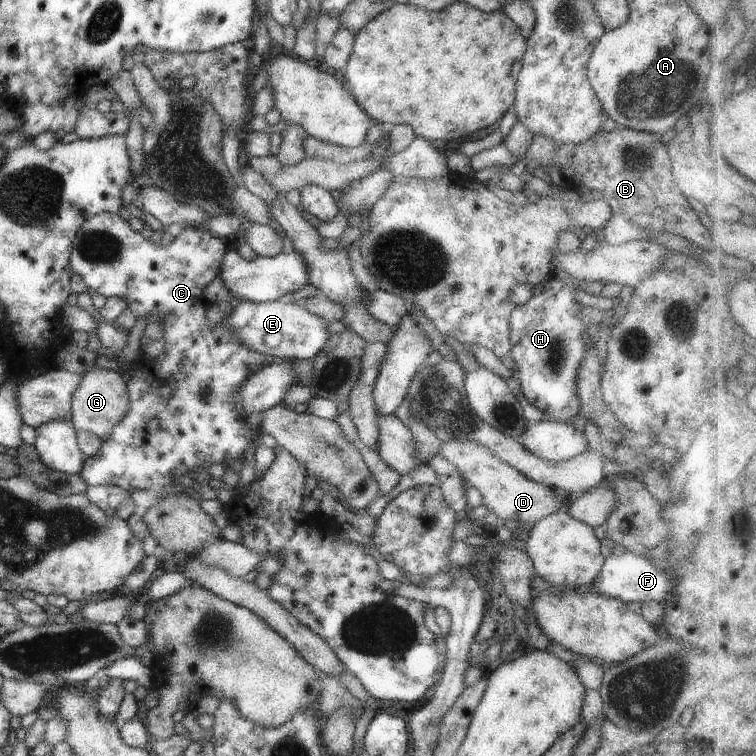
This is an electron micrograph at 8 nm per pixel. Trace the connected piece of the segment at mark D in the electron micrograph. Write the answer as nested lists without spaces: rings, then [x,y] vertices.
[[[469,439],[458,440],[455,443],[444,444],[440,454],[457,469],[461,478],[468,485],[480,491],[483,505],[490,512],[494,512],[499,518],[504,519],[510,526],[523,523],[534,526],[541,519],[547,518],[561,509],[566,509],[566,507],[560,507],[565,496],[562,492],[530,480],[516,468],[505,464],[494,455],[494,452],[490,451],[490,448],[482,447],[482,444]]]

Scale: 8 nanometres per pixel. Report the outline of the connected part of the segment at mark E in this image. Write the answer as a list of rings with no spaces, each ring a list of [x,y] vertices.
[[[243,301],[234,308],[230,317],[222,322],[219,328],[223,330],[223,324],[232,328],[239,335],[239,339],[243,341],[250,348],[256,349],[260,355],[273,356],[280,359],[311,359],[318,355],[318,352],[322,351],[325,343],[331,338],[328,327],[330,322],[311,314],[304,310],[300,304],[289,303],[285,304],[282,301],[269,301],[266,303],[256,303],[253,301]]]

